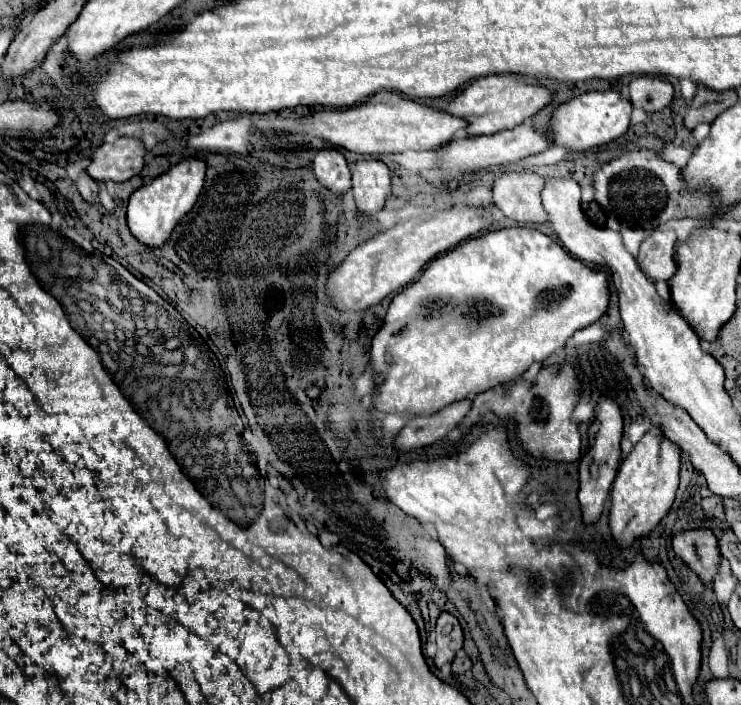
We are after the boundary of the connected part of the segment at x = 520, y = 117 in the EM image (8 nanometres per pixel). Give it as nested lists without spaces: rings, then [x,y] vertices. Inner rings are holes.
[[[490,75],[490,77],[480,77],[474,83],[464,85],[444,111],[454,117],[464,119],[468,123],[466,133],[472,137],[494,135],[498,131],[512,129],[512,127],[520,125],[522,121],[530,119],[550,99],[552,99],[552,93],[546,87],[530,85],[522,79],[516,79],[516,75]]]

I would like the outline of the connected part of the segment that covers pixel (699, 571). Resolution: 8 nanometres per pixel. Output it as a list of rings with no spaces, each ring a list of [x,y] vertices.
[[[692,529],[674,535],[672,549],[700,577],[704,587],[714,587],[714,577],[718,575],[722,555],[710,529]]]

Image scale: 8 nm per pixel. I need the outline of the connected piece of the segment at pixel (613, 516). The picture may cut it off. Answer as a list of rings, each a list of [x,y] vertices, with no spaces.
[[[654,427],[640,439],[632,453],[622,461],[610,495],[610,531],[620,549],[630,547],[636,539],[646,537],[666,517],[674,503],[680,473],[680,449],[664,439]]]

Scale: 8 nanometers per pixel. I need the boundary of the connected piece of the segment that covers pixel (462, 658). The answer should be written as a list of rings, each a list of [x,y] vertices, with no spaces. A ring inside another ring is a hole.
[[[460,649],[460,651],[456,653],[454,661],[452,661],[452,673],[462,675],[462,673],[466,673],[470,667],[472,667],[472,661],[470,661],[468,655],[464,653],[464,649]]]

